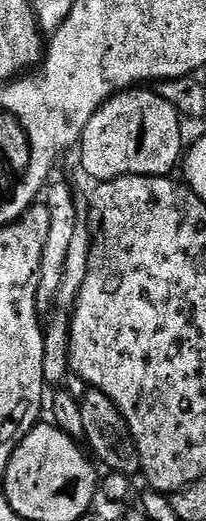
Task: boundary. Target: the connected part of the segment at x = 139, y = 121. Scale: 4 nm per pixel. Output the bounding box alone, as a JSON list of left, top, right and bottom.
[80,88,184,184]

